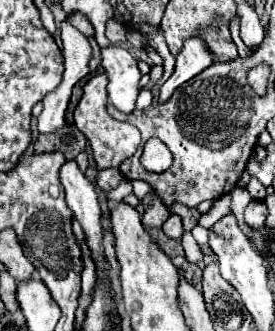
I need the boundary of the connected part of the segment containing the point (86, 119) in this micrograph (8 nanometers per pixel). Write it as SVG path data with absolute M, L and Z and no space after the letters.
M106 74L92 76L84 86L84 94L82 94L78 106L74 108L74 124L88 138L88 142L90 142L90 146L94 150L94 160L96 160L100 170L120 166L120 162L124 158L132 156L136 152L136 148L140 146L138 128L134 128L132 124L126 124L126 122L118 122L108 114L108 110L106 110L106 104L108 104L106 84L108 84Z

